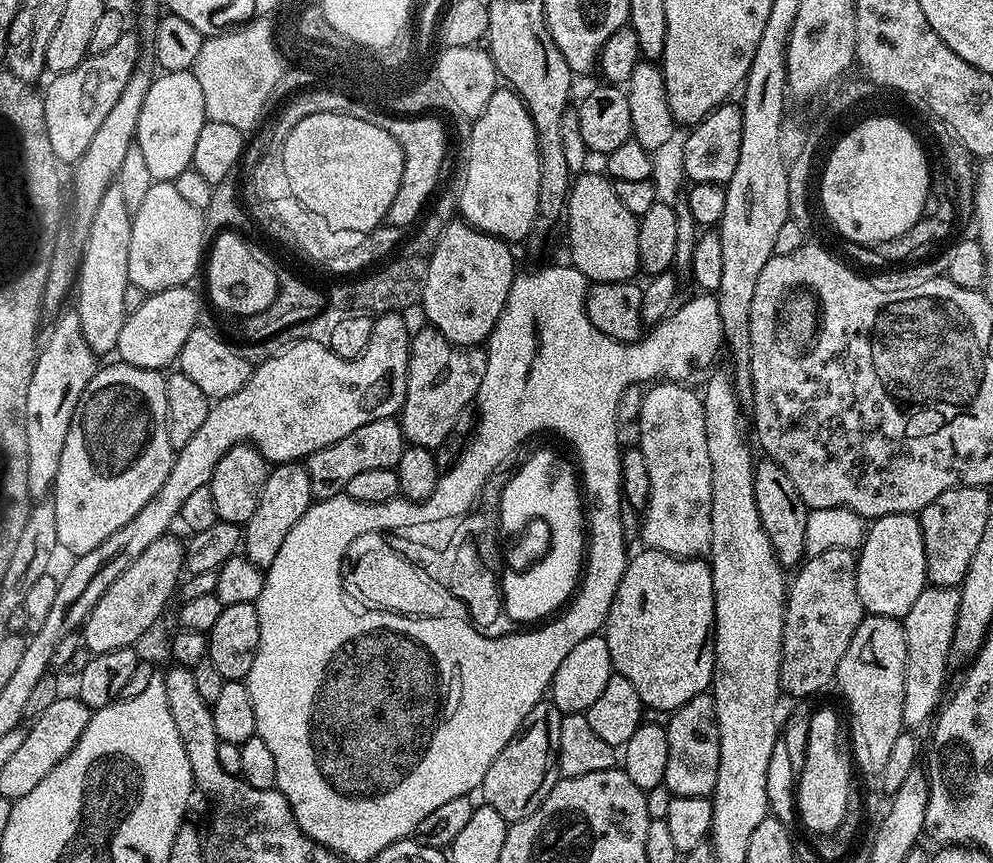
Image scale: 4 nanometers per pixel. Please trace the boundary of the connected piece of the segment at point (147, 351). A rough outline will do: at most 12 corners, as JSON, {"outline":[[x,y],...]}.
{"outline":[[192,286],[148,294],[115,355],[171,369],[200,323]]}

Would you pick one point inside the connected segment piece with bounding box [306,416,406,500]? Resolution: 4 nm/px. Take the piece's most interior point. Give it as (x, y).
(377, 446)

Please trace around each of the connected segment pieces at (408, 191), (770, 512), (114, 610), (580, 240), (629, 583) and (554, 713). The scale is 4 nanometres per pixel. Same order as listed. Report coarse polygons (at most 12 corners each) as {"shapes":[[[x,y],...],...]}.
{"shapes":[[[388,114],[402,146],[402,182],[387,223],[421,219],[444,168],[448,140],[428,115]],[[755,461],[754,502],[781,568],[805,559],[806,522],[790,474]],[[150,542],[84,622],[89,653],[131,648],[181,587],[185,545]],[[607,175],[568,189],[571,267],[590,282],[640,268],[638,217]],[[644,548],[602,635],[645,709],[709,691],[707,559]],[[551,699],[526,714],[486,770],[483,803],[530,818],[561,779],[561,715]]]}

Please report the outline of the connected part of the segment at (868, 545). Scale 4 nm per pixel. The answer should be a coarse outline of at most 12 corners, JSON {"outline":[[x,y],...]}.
{"outline":[[913,513],[878,516],[856,556],[858,598],[903,618],[928,584]]}

